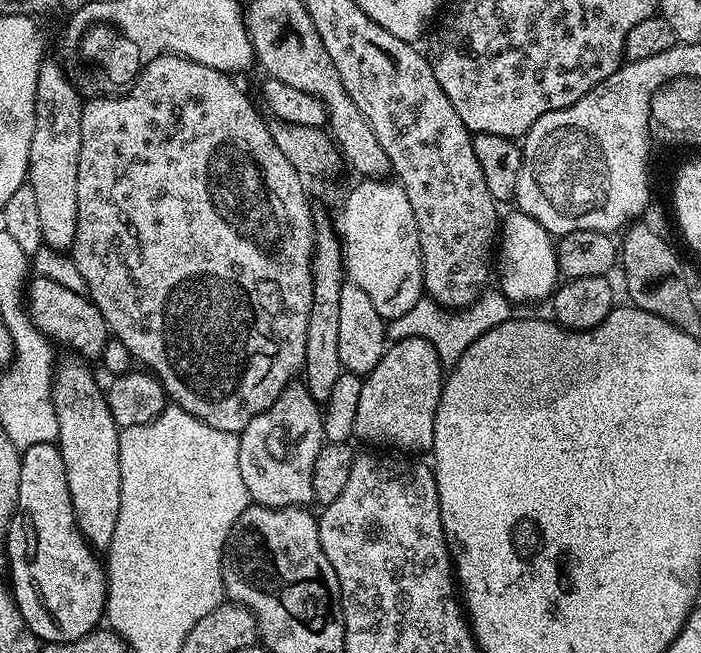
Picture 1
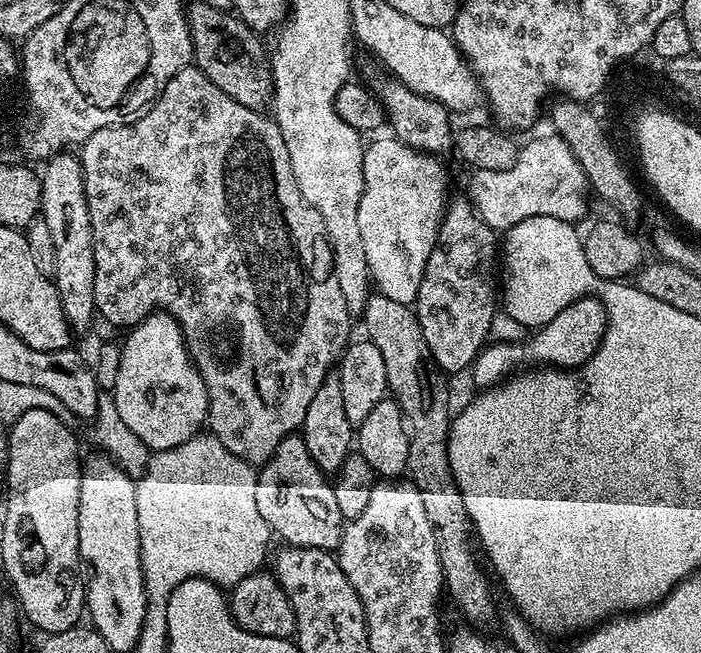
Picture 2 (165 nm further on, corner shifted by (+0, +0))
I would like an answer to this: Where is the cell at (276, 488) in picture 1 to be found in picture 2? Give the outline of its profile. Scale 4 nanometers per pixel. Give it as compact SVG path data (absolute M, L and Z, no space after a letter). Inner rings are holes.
M293 434L286 437L278 446L278 450L274 450L272 457L259 469L256 477L256 501L262 518L266 518L269 528L279 539L280 536L284 539L285 545L294 548L339 549L346 521L342 510L338 510L338 501L334 499L329 477L321 472L314 458L310 458L310 450L306 450L303 435Z

